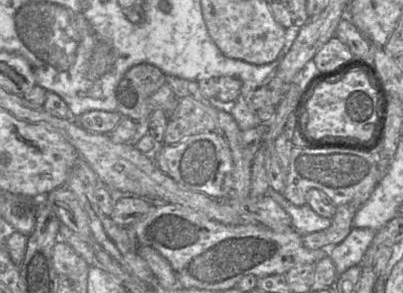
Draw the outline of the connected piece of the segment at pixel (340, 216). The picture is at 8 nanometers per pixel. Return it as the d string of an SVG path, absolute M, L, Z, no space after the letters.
M348 202L338 206L330 227L322 231L303 235L303 246L311 250L319 248L330 249L342 242L353 229L353 218L361 206L361 202Z

